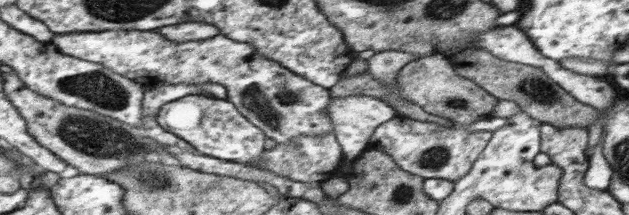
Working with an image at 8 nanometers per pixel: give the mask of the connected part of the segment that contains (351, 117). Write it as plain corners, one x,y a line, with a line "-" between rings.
370,95
332,97
332,100
329,102
329,114
334,124
333,133
337,136
337,140
340,142
345,153
342,167
354,161
359,154
362,154
367,149
370,136
372,136
376,127
400,115
399,112
392,108
392,105
388,105
385,101

